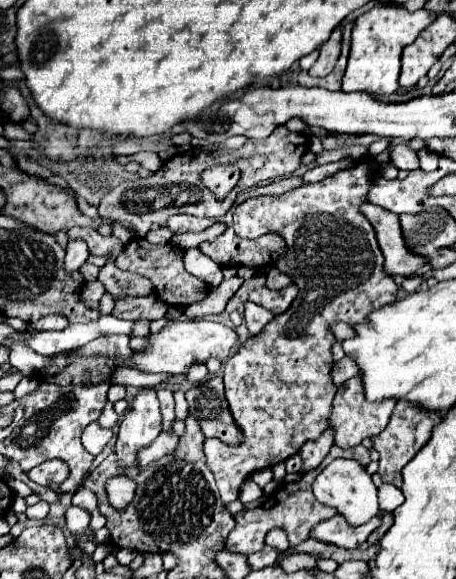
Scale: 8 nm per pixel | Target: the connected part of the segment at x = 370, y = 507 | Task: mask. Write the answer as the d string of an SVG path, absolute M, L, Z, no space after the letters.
M338 458L332 464L328 464L314 480L314 496L318 502L332 506L346 518L350 526L360 526L370 518L374 518L380 508L378 508L378 488L374 486L370 474L354 460L344 460Z

